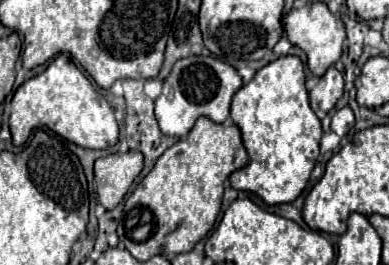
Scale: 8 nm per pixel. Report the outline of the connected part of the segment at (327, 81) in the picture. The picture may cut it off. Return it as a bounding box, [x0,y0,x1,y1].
[309,66,343,112]

